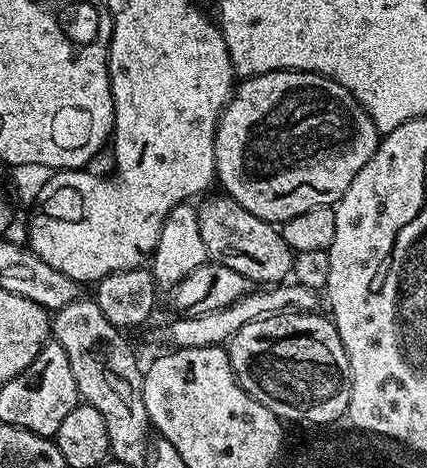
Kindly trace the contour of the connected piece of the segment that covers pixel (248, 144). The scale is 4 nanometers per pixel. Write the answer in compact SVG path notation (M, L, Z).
M272 71L262 75L251 75L242 78L233 88L233 97L229 104L221 111L221 117L217 120L217 132L215 133L215 165L217 174L215 176L218 184L222 183L224 194L234 199L247 213L255 213L263 221L274 225L280 225L291 217L299 217L299 213L307 213L307 209L319 209L320 207L333 207L347 193L347 185L355 181L355 173L371 161L379 142L377 126L371 121L366 113L365 107L359 105L359 101L343 85L339 85L334 79L328 79L326 75L317 75L315 72L307 71Z

